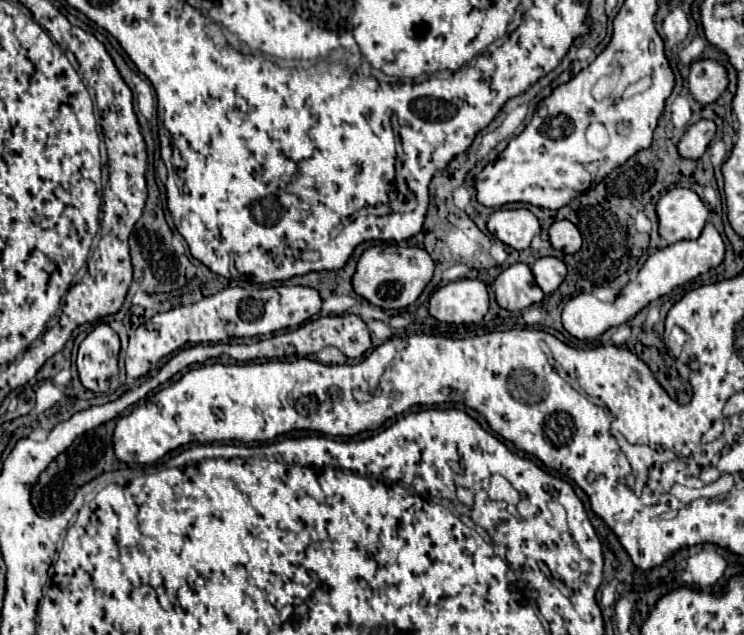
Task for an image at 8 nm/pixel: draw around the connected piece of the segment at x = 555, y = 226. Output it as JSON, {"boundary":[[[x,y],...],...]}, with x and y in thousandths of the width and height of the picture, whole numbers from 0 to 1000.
{"boundary":[[[745,348],[737,361],[737,370],[742,389],[758,398],[774,398],[782,386],[782,370],[766,348]]]}

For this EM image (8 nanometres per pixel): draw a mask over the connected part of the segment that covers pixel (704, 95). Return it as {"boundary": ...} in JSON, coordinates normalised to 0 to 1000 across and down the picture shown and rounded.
{"boundary":[[[933,96],[925,118],[925,143],[933,159],[960,162],[978,134],[976,109],[965,96]]]}

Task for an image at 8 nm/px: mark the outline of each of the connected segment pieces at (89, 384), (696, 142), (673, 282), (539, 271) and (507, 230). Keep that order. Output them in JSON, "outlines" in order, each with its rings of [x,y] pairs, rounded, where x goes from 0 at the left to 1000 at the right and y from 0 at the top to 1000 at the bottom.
{"outlines":[[[[132,512],[105,550],[102,575],[110,606],[126,619],[142,616],[148,600],[159,594],[159,556],[159,528],[145,512]]],[[[941,187],[941,191],[935,191],[935,194],[930,194],[922,206],[919,206],[919,213],[917,213],[917,219],[911,222],[911,244],[914,247],[919,247],[919,250],[938,250],[946,238],[949,238],[949,231],[952,231],[952,225],[954,225],[954,219],[962,213],[962,197],[960,197],[960,191],[952,191],[952,187]]],[[[949,351],[938,376],[911,380],[906,386],[898,386],[898,389],[876,398],[860,420],[852,443],[847,443],[823,477],[809,477],[806,471],[801,471],[798,465],[790,465],[790,461],[780,461],[780,465],[769,468],[755,487],[755,512],[766,528],[772,528],[777,534],[806,531],[815,518],[836,512],[844,502],[849,502],[874,474],[901,461],[906,452],[919,449],[922,443],[954,427],[957,420],[965,420],[970,414],[970,408],[973,408],[973,380],[970,380],[968,367],[960,361],[960,354]]],[[[728,405],[715,420],[715,433],[720,449],[737,465],[750,455],[750,449],[761,436],[761,417],[747,405]]],[[[672,329],[656,342],[656,364],[688,392],[710,392],[718,370],[726,367],[726,351],[710,329]]]]}

